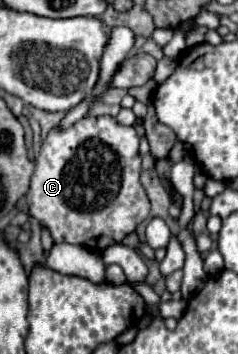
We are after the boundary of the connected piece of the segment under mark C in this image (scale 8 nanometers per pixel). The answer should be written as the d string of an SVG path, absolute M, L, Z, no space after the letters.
M84 117L68 131L60 133L58 129L52 129L46 137L40 157L36 159L30 191L26 193L28 213L50 229L54 241L78 243L102 251L108 245L120 243L122 237L132 233L150 213L150 201L140 185L140 173L138 135L134 127L118 125L114 117Z

